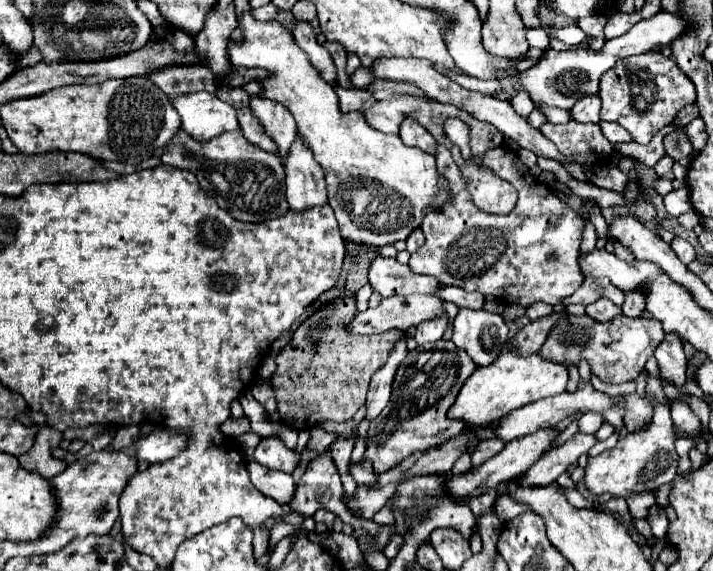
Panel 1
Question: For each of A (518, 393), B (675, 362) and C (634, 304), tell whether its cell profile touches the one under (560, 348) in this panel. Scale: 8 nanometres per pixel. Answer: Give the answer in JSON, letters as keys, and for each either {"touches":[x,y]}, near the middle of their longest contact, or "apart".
{"A":{"touches":[552,361]},"B":{"touches":[658,345]},"C":{"touches":[631,317]}}

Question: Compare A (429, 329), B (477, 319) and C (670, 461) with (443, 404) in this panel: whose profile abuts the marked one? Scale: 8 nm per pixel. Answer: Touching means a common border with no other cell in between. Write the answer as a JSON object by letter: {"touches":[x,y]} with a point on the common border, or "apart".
{"A":{"touches":[430,342]},"B":{"touches":[465,352]},"C":"apart"}

